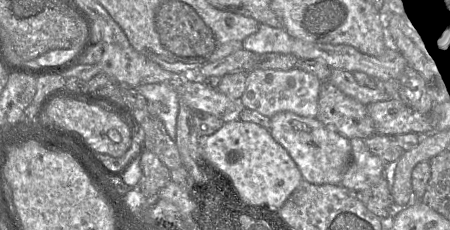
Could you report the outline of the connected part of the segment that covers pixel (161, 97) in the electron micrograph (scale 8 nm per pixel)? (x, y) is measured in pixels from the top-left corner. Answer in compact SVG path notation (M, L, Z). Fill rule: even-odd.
M153 83L137 87L147 101L146 113L161 120L168 135L175 141L179 97L174 84Z

